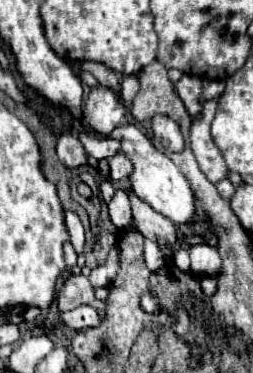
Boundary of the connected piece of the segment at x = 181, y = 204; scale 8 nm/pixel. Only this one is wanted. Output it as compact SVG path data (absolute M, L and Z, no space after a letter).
M119 125L109 137L121 141L123 153L133 161L133 175L131 175L131 189L133 193L149 203L155 211L169 217L173 223L193 223L197 215L195 193L187 181L187 177L179 171L179 167L135 127L135 125Z

